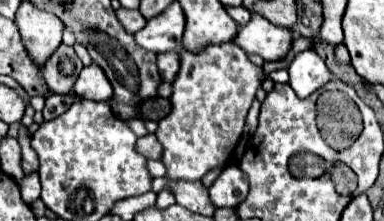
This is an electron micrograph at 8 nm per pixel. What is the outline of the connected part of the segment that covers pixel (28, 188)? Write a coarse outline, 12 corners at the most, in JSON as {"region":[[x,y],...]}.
{"region":[[37,171],[25,175],[19,183],[27,205],[39,199],[41,183]]}

